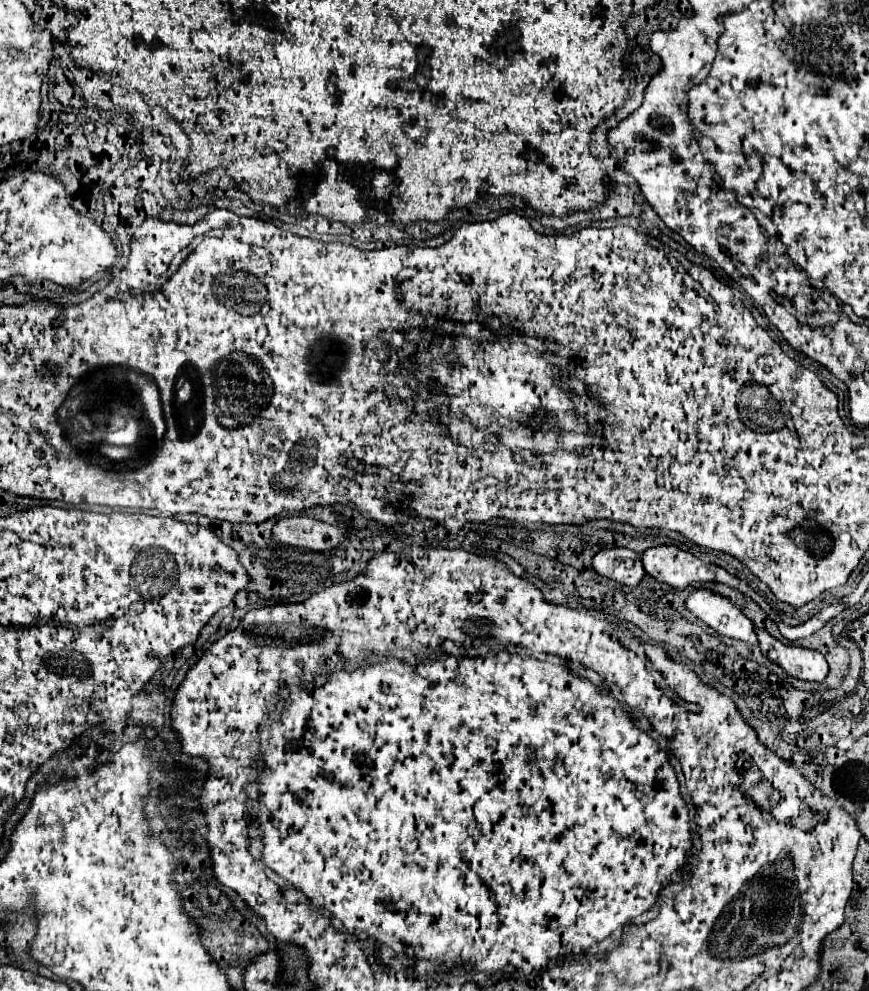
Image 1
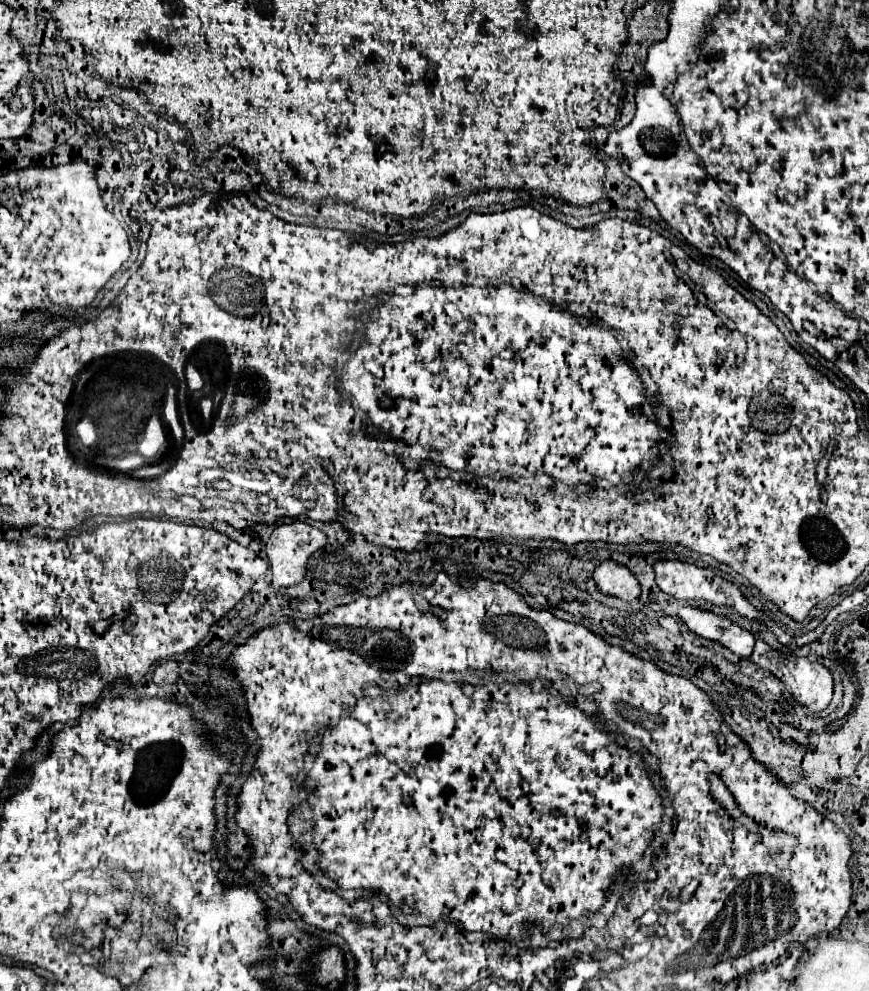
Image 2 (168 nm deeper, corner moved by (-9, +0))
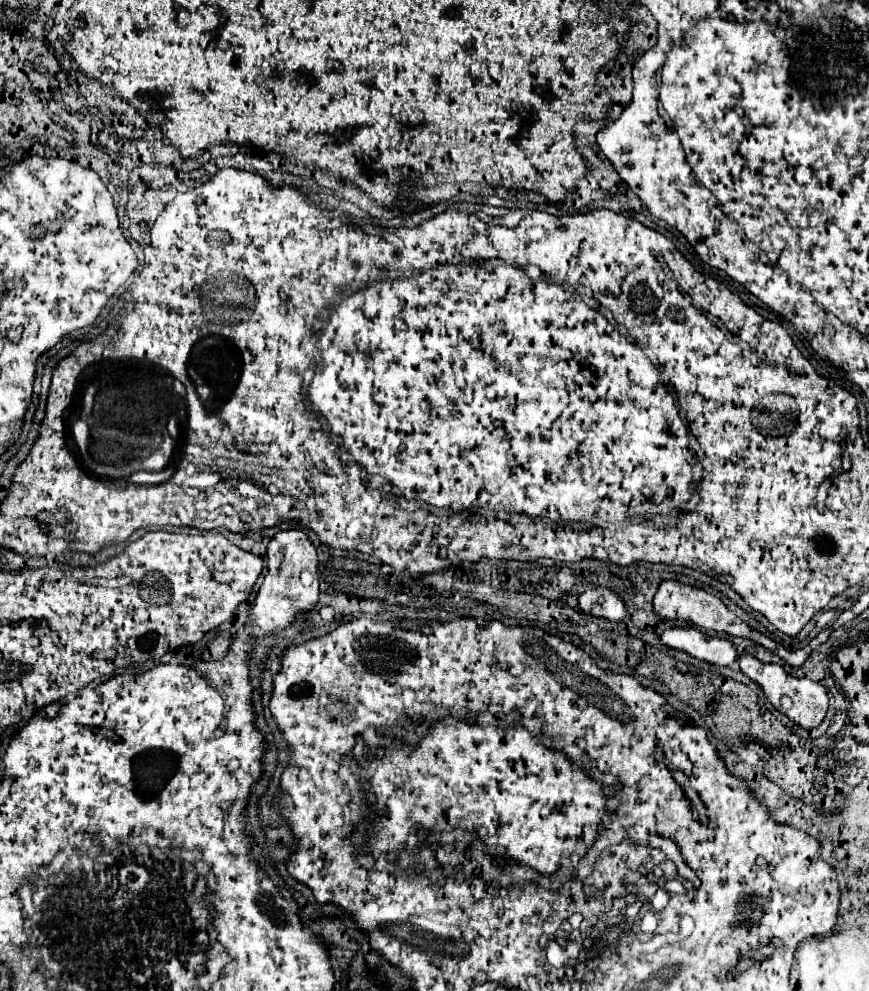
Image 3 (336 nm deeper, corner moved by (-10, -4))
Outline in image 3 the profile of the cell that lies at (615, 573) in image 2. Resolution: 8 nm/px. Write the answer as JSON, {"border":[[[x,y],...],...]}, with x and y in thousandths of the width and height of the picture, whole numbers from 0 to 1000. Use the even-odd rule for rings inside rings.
{"border":[[[678,592],[666,600],[666,613],[669,617],[675,617],[685,623],[696,623],[705,629],[717,627],[722,621],[719,606],[701,592]]]}

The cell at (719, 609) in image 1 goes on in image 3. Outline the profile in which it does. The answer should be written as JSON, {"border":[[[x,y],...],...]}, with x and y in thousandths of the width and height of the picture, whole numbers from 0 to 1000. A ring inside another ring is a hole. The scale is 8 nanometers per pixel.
{"border":[[[772,633],[761,641],[763,651],[791,657],[793,661],[823,669],[823,671],[841,671],[848,667],[848,655],[839,645],[818,643],[802,633]]]}

